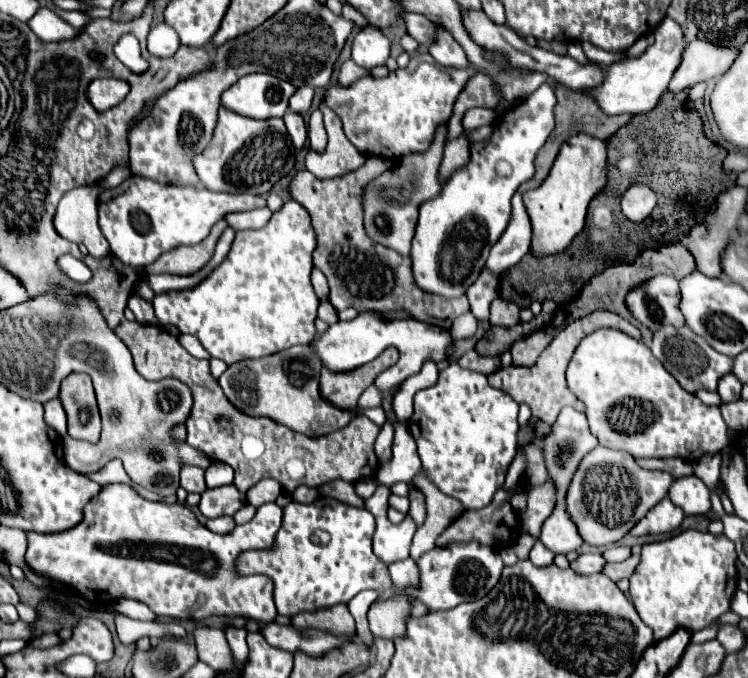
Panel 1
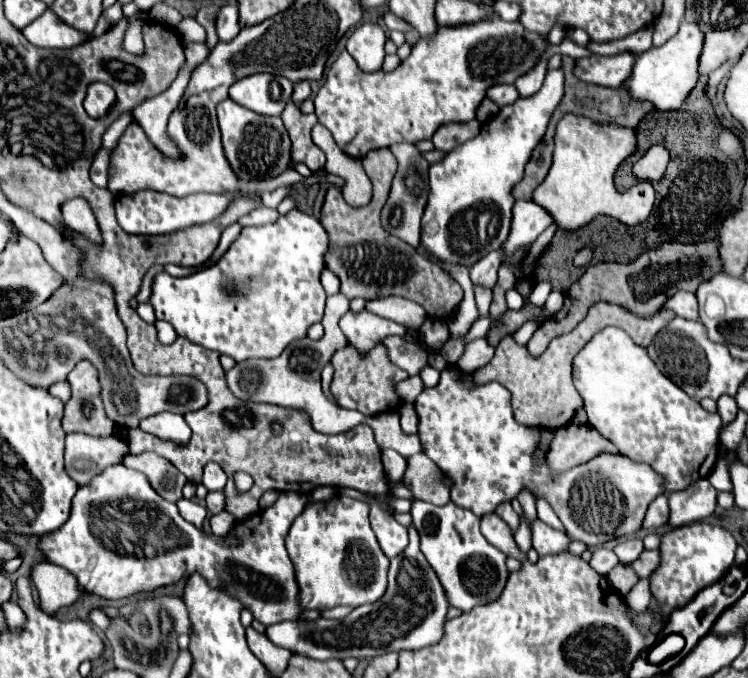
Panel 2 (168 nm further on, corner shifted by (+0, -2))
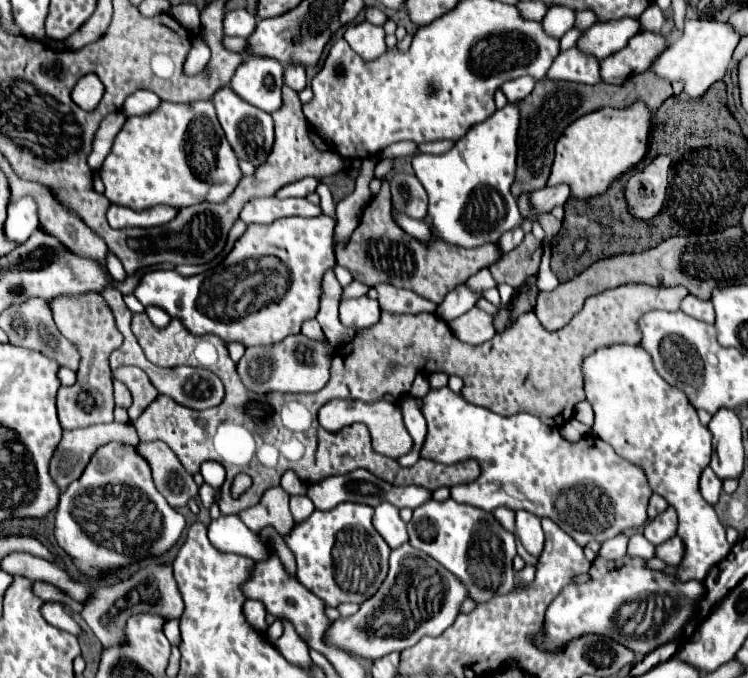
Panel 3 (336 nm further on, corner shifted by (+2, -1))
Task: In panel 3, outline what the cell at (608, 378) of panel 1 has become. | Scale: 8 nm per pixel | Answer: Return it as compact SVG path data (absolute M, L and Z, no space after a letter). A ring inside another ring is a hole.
M616 344L600 348L584 360L582 372L586 400L596 414L594 434L616 448L620 456L642 466L650 488L664 496L678 514L678 536L682 536L686 546L678 578L684 582L704 580L708 570L730 552L726 530L698 488L700 474L712 458L710 430L700 424L686 394L670 386L654 370L652 358L642 346Z

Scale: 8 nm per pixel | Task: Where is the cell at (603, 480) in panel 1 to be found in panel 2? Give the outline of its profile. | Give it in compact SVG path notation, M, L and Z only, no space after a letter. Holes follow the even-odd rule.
M454 365L446 367L440 373L440 381L436 387L430 387L430 389L426 387L418 395L414 407L418 413L418 437L422 443L422 451L452 481L452 489L450 489L452 503L456 503L458 507L470 509L478 517L486 513L494 513L496 505L504 501L512 501L522 487L530 485L534 495L542 495L550 501L556 515L564 523L568 537L582 541L584 545L594 549L606 541L612 541L624 535L634 535L642 527L642 519L650 501L666 493L664 477L660 473L656 473L652 467L644 463L636 463L628 459L626 455L602 453L560 475L552 475L546 461L540 467L534 465L532 453L536 449L540 431L536 427L524 427L514 419L514 413L510 407L510 391L502 387L500 383L476 385L472 375L464 375Z

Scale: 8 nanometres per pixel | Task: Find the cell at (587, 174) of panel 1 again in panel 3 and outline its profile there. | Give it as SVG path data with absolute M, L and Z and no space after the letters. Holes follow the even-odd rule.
M642 100L630 104L628 108L600 108L578 118L558 138L556 158L548 184L566 182L570 184L572 198L582 200L604 192L616 176L644 158L650 118L652 110Z

